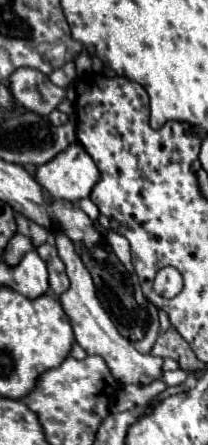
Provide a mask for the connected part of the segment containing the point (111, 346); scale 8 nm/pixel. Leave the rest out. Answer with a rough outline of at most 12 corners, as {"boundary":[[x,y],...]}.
{"boundary":[[51,234],[71,286],[57,298],[75,340],[119,384],[149,384],[161,358],[141,354],[97,300],[73,242]]}

